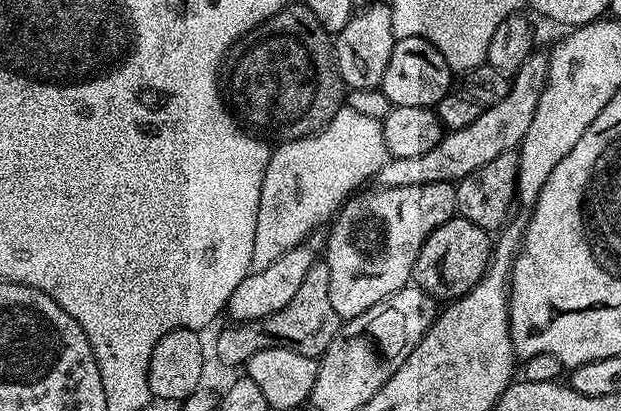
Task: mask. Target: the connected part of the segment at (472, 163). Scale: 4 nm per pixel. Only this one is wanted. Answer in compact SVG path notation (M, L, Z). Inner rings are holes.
M532 52L521 64L521 68L515 71L505 100L497 100L497 104L484 108L481 116L477 116L477 120L473 120L473 124L468 124L466 128L444 133L443 139L434 148L429 148L429 152L424 152L422 156L390 157L385 164L385 168L381 168L378 172L378 185L382 188L407 188L409 186L420 186L421 184L437 184L438 182L454 183L456 180L464 178L467 174L477 172L485 164L489 164L489 160L497 160L497 156L501 156L510 150L515 150L519 143L522 142L525 132L529 132L529 124L533 120L533 112L537 112L537 104L541 100L541 92L547 83L549 57L546 53L539 53Z

